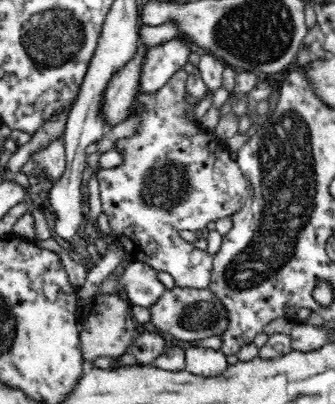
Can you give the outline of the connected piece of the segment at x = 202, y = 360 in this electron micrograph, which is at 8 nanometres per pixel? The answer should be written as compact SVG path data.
M193 344L185 350L185 355L185 370L194 375L216 377L228 367L226 356L220 350L204 349Z

